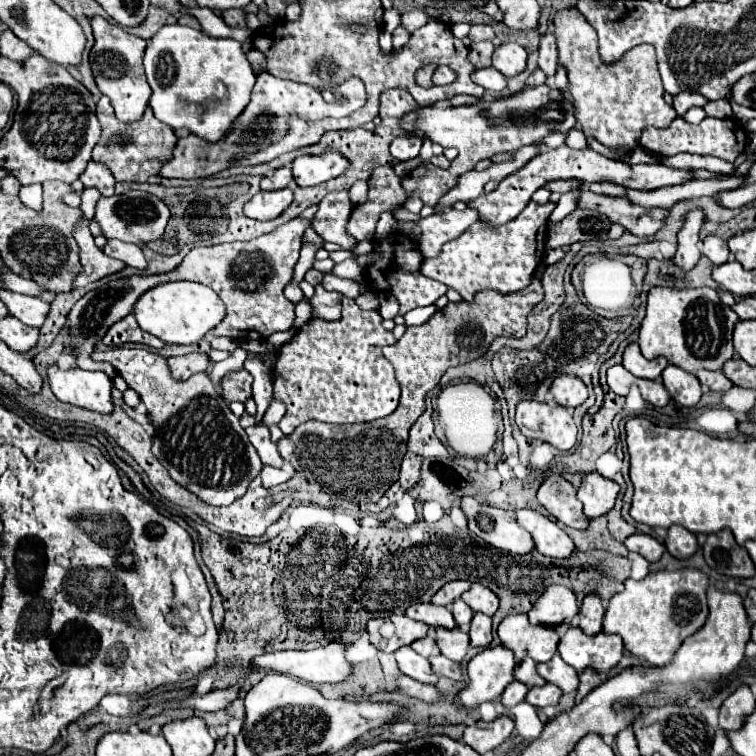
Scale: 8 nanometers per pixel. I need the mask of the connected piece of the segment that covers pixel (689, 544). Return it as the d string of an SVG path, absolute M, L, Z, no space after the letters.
M670 527L668 535L664 539L664 545L666 545L668 553L676 559L688 559L698 549L694 533L690 533L688 529L682 529L682 527Z

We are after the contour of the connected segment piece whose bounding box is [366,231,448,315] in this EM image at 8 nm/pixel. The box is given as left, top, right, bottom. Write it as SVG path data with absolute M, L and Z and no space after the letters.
M394 231L382 239L374 239L374 253L378 253L380 259L376 259L368 269L366 269L366 275L368 275L368 285L372 287L372 291L382 291L382 293L390 293L398 299L400 303L400 315L416 309L416 307L426 307L426 305L434 305L438 301L438 297L446 295L448 287L434 281L434 279L428 279L422 275L420 271L420 265L422 265L422 259L424 255L420 253L420 247L406 235L402 235L400 231Z

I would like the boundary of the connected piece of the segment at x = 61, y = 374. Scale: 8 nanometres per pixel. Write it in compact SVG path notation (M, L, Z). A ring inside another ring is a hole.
M56 365L48 367L48 379L52 393L58 401L70 403L82 409L90 409L96 413L112 413L112 381L102 371L82 371L72 367L68 371L58 369Z

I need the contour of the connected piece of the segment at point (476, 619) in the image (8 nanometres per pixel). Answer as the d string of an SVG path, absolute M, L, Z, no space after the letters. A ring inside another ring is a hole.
M476 613L470 623L470 645L472 647L488 647L492 643L492 627L490 617L484 613Z

